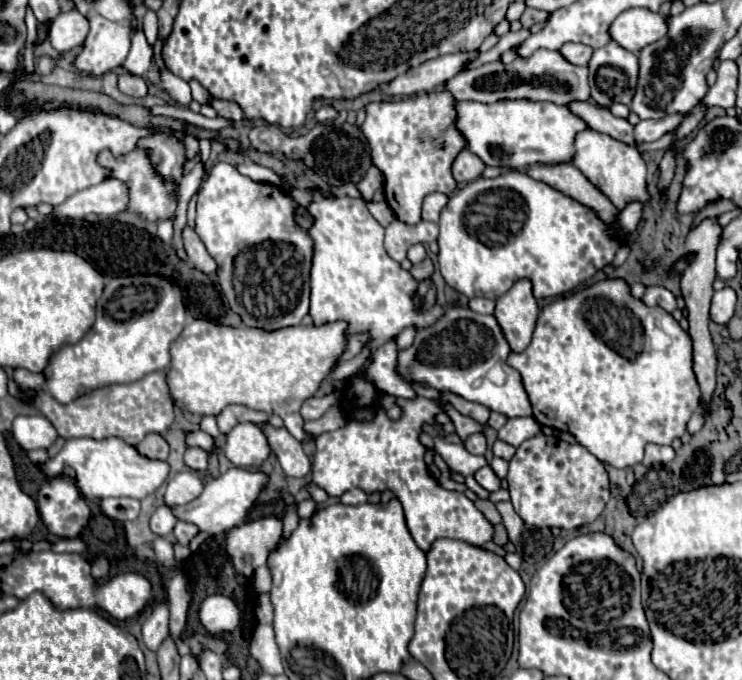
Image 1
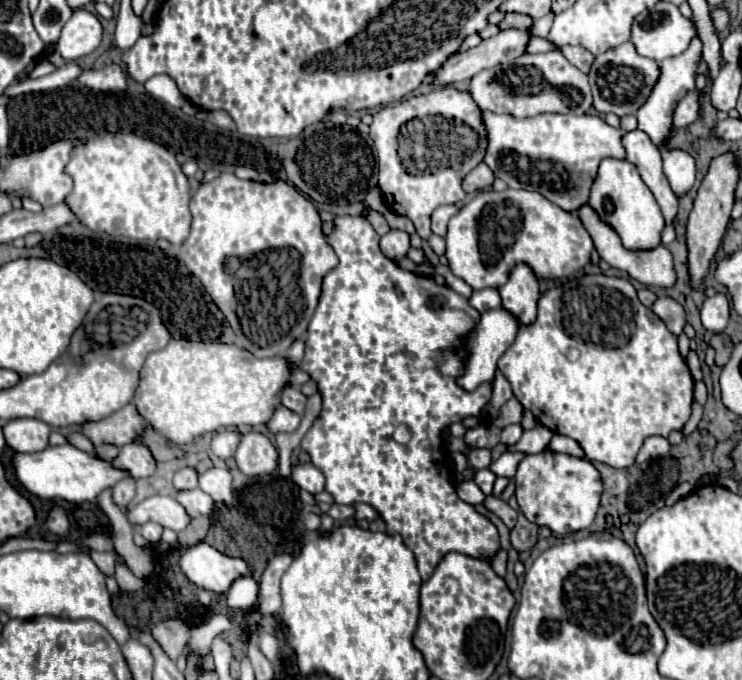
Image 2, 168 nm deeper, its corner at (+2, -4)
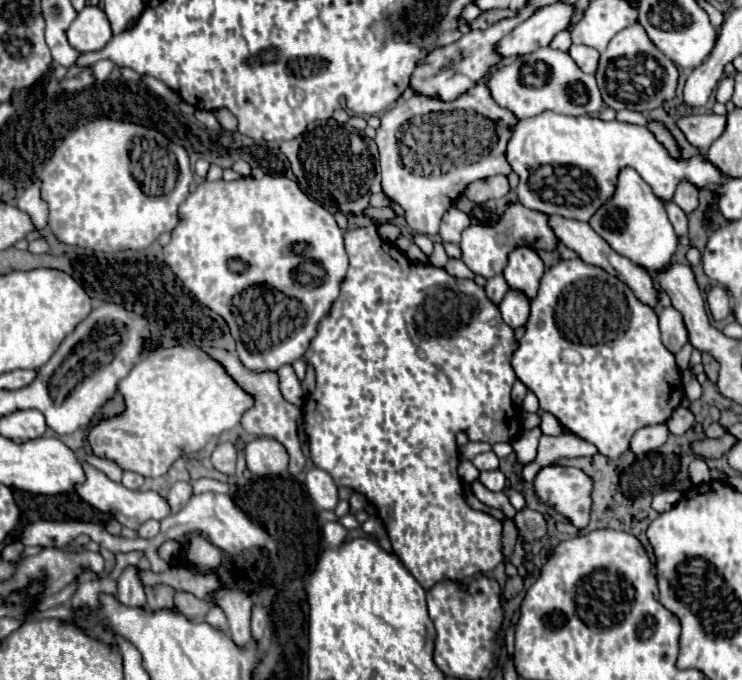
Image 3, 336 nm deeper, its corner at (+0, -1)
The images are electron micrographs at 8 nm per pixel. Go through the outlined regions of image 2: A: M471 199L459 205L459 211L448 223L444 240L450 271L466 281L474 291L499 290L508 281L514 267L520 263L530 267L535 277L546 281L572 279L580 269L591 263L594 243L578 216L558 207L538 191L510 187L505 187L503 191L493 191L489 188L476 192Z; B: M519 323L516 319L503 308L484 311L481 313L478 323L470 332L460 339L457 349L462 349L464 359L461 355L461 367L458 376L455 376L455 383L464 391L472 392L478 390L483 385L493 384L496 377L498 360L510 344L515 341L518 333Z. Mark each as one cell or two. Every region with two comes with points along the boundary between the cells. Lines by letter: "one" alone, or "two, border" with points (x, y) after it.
A: one
B: one

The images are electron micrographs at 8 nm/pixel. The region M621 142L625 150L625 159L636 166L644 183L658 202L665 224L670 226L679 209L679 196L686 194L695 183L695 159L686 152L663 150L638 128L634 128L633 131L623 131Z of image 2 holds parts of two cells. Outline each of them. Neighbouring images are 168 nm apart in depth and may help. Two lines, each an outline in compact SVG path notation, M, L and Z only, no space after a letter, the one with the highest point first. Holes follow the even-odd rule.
M638 128L623 131L621 142L625 150L625 159L636 166L658 202L665 224L670 226L679 209L679 196L674 194L664 175L662 147L655 145L650 137Z
M662 150L663 171L676 196L682 196L695 183L695 159L681 151Z

